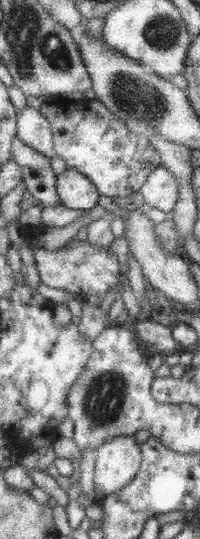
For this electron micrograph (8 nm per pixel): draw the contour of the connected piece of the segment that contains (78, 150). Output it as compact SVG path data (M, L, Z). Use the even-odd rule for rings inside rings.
M56 97L40 108L52 131L55 154L68 168L91 180L99 196L114 198L137 192L148 174L161 164L159 154L149 140L128 132L121 120L96 98L74 102L66 97Z

